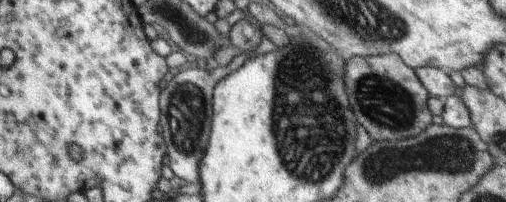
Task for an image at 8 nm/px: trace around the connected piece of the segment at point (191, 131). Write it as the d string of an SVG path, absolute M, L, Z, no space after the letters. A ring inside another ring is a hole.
M244 52L232 57L225 67L205 69L202 63L194 68L179 71L166 82L161 91L161 137L168 147L167 163L175 177L188 183L198 182L198 163L207 143L211 121L212 91L215 84L246 61L257 57L258 53Z

